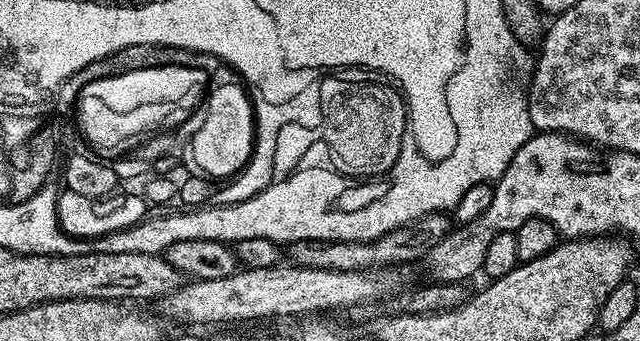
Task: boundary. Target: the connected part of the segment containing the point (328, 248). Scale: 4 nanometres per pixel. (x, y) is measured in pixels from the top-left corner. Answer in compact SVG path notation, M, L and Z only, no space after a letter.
M428 213L425 217L420 217L417 221L412 221L408 225L398 227L394 231L379 237L374 241L293 241L287 246L292 255L291 264L301 265L307 269L321 269L322 271L372 271L383 267L396 267L406 261L416 261L419 257L427 258L432 249L450 232L450 221L444 213Z

